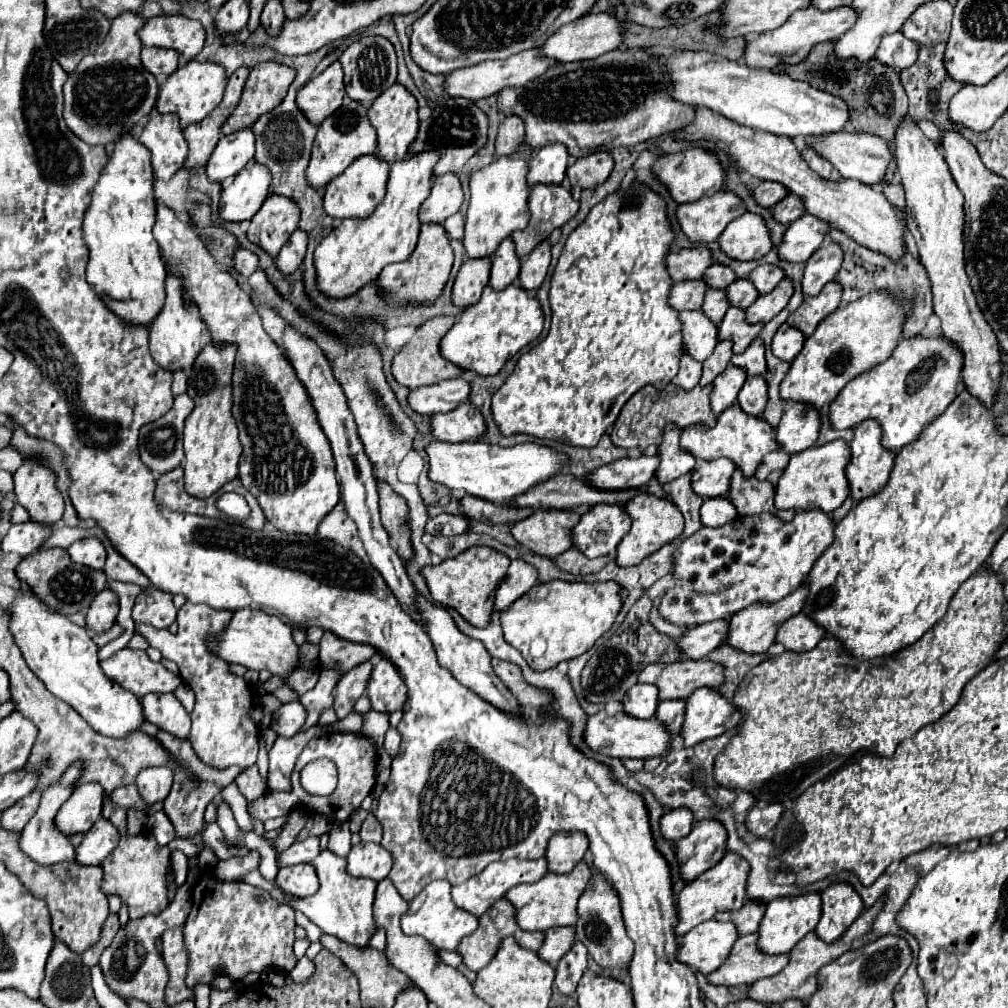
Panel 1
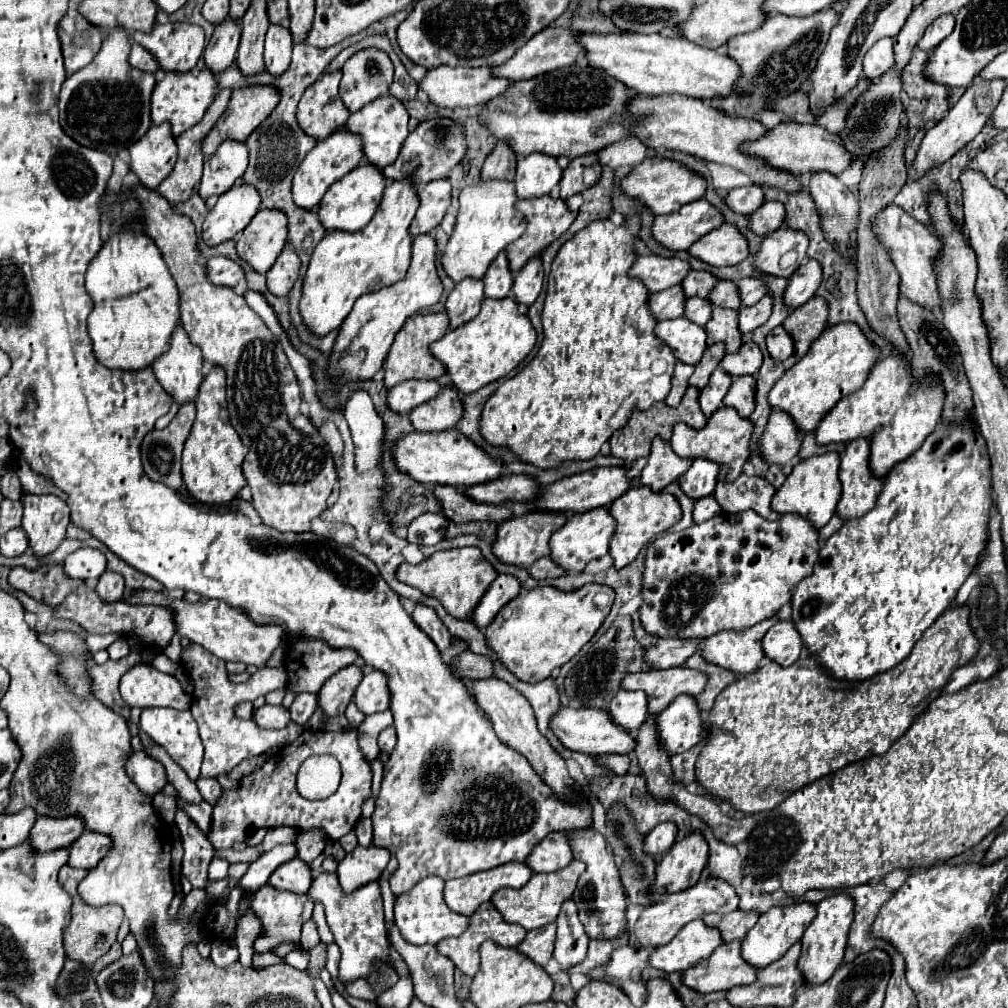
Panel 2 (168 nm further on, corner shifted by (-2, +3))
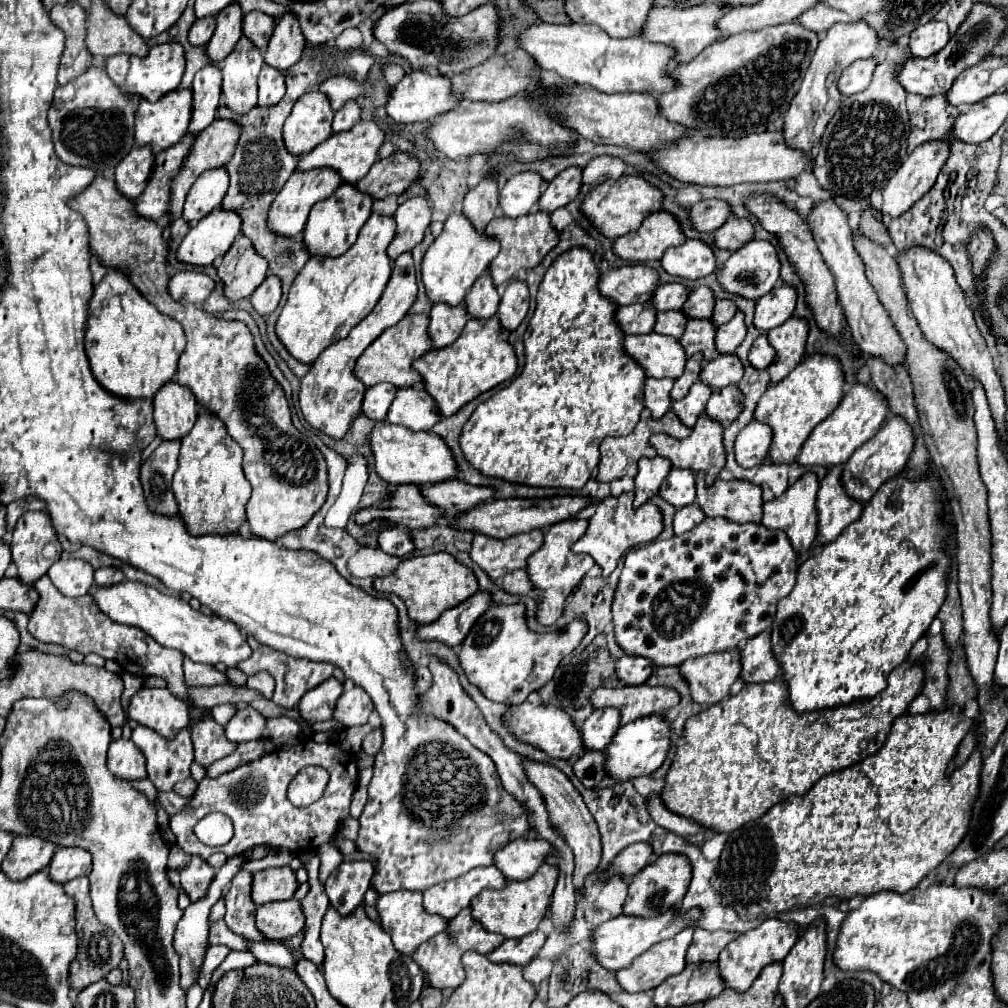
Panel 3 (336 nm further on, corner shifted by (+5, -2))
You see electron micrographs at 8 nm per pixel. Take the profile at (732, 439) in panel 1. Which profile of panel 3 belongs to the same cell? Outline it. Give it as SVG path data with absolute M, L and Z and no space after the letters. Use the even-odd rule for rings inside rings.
M705 414L699 416L697 424L693 426L691 434L683 440L665 436L665 434L653 434L649 438L649 444L657 450L659 456L667 458L673 468L685 468L685 470L693 470L693 472L705 472L705 484L713 484L713 480L717 478L717 474L723 470L725 466L725 450L723 450L723 426L711 418L707 418Z

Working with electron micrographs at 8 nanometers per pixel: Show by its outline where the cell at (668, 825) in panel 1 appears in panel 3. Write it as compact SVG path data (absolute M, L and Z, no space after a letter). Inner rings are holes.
M637 842L637 844L623 848L617 854L617 858L613 860L613 874L621 876L621 878L635 876L639 870L643 870L649 864L651 854L653 854L653 850L645 842Z

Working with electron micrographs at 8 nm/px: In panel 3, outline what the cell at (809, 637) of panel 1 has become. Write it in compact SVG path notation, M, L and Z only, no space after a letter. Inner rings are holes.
M761 632L747 640L741 648L741 674L739 678L745 684L771 682L779 676L779 662L771 652L771 636L769 632Z

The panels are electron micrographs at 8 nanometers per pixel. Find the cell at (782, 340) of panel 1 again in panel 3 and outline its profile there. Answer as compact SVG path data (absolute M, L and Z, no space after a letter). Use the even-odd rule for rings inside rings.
M761 334L761 336L753 342L753 346L751 346L749 362L751 362L753 368L757 368L757 370L765 370L767 364L773 362L773 358L775 358L775 350L773 350L773 346L767 342L765 334Z

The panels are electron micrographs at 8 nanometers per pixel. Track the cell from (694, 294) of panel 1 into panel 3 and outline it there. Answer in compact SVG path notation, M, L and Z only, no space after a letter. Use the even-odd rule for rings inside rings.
M631 304L631 306L619 306L615 312L615 322L623 330L623 334L647 334L653 330L655 324L655 308L645 304Z

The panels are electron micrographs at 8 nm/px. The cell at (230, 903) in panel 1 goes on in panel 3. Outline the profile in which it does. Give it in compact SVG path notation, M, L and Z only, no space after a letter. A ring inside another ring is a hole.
M297 900L269 902L257 906L257 928L269 940L283 940L303 930L303 910Z

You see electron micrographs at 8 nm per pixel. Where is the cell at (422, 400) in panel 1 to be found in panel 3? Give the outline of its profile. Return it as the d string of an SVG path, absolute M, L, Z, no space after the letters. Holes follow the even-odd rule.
M375 384L375 388L365 390L365 398L361 404L361 410L371 420L383 420L387 414L387 408L391 406L391 400L395 398L395 386L393 384Z

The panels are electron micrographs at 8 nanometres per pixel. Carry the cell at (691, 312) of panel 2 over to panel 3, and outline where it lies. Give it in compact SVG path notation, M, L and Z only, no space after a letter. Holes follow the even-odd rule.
M681 310L675 312L657 312L657 322L655 322L655 332L679 338L685 330L687 316L683 316Z

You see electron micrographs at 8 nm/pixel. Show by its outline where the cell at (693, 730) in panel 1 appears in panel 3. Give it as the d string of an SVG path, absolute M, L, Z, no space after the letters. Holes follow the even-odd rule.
M647 716L631 724L625 724L617 730L617 734L613 736L611 744L605 750L607 776L613 778L615 782L625 782L631 778L653 774L663 764L667 750L669 750L669 724L661 720L661 716Z

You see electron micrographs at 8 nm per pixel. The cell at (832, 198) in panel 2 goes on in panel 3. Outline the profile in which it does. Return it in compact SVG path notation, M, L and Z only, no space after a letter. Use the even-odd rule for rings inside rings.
M823 200L823 202L815 204L807 222L811 224L811 230L815 234L815 242L819 246L819 252L823 254L825 262L829 264L829 268L835 276L839 300L845 310L845 318L847 318L849 330L853 334L853 340L859 346L861 354L865 358L875 356L893 368L899 364L905 364L905 352L907 352L905 342L899 336L897 328L891 324L891 318L887 316L887 310L879 302L873 286L867 282L863 262L853 248L851 228L847 224L847 214L833 200Z

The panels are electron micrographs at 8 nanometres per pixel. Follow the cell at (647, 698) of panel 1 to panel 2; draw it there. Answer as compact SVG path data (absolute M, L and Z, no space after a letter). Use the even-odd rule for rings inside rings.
M618 691L614 695L610 707L610 717L614 723L622 725L628 731L638 731L638 727L646 721L648 717L648 699L644 691Z

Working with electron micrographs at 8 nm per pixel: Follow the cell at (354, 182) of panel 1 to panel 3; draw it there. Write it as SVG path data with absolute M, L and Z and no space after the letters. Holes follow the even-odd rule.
M341 184L333 196L321 200L319 204L315 204L315 208L311 208L311 216L303 230L303 244L307 252L311 256L331 256L331 258L347 252L355 244L359 230L371 216L371 204L373 204L371 196L365 196L351 184Z

